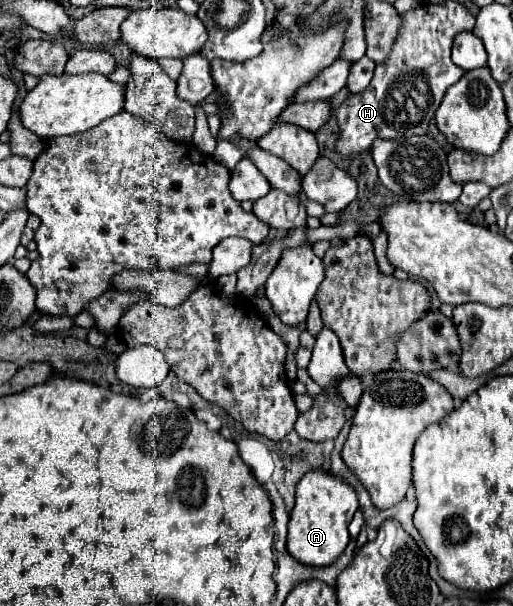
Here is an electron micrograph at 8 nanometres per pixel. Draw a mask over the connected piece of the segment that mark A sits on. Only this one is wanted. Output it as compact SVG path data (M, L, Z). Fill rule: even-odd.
M309 471L297 483L297 501L291 511L287 551L305 565L325 567L335 563L349 543L349 523L359 509L359 499L353 487L347 487L343 479L335 479L329 471Z

